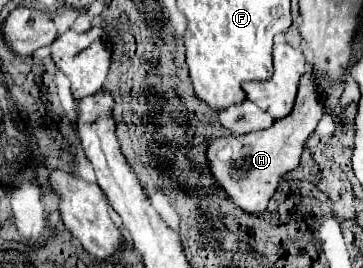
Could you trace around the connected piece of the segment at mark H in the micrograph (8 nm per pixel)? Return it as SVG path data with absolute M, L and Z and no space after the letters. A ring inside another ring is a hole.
M307 68L299 82L295 108L287 118L277 120L269 130L249 132L243 136L225 136L209 142L207 160L211 164L213 178L239 208L253 214L263 212L281 176L299 166L305 140L315 132L323 112L325 112L325 102L323 102L321 86L317 82L313 68Z

